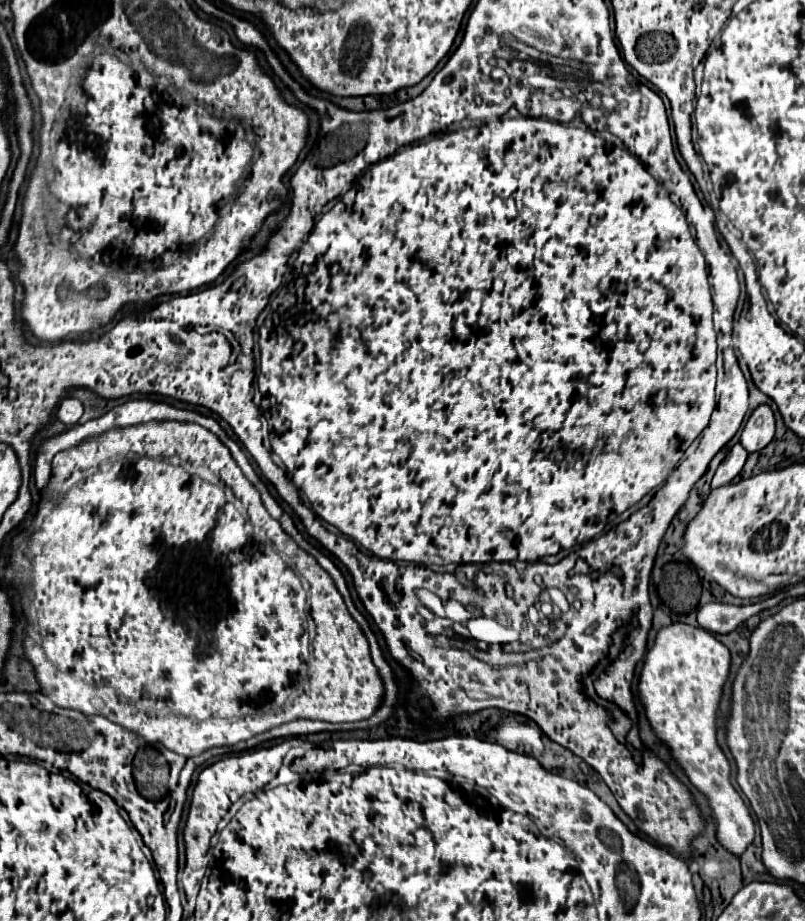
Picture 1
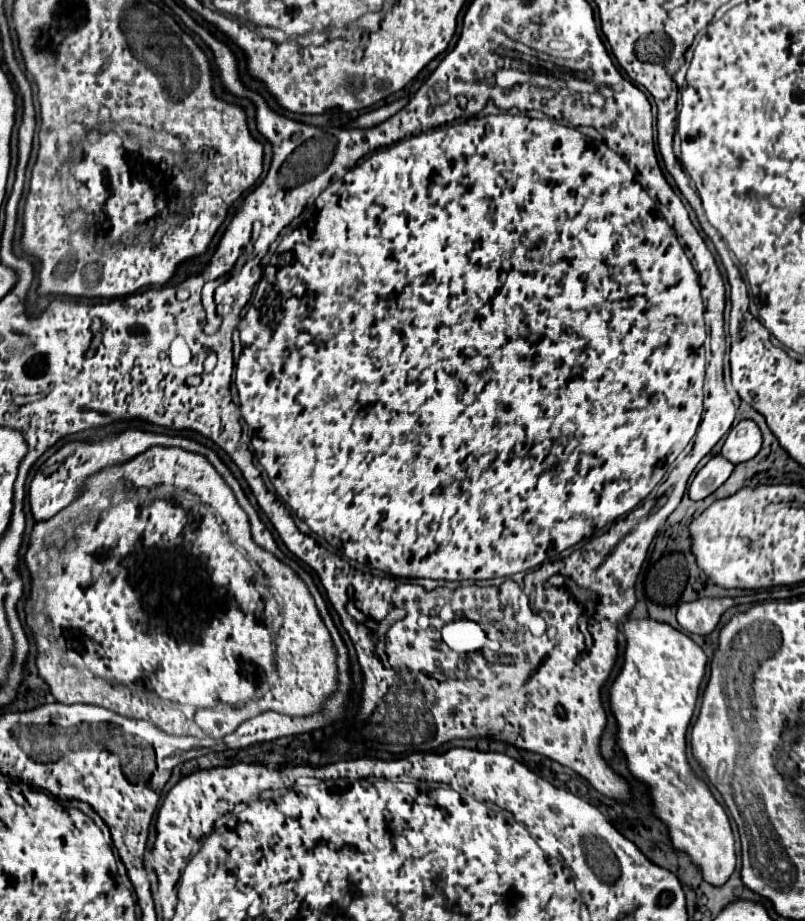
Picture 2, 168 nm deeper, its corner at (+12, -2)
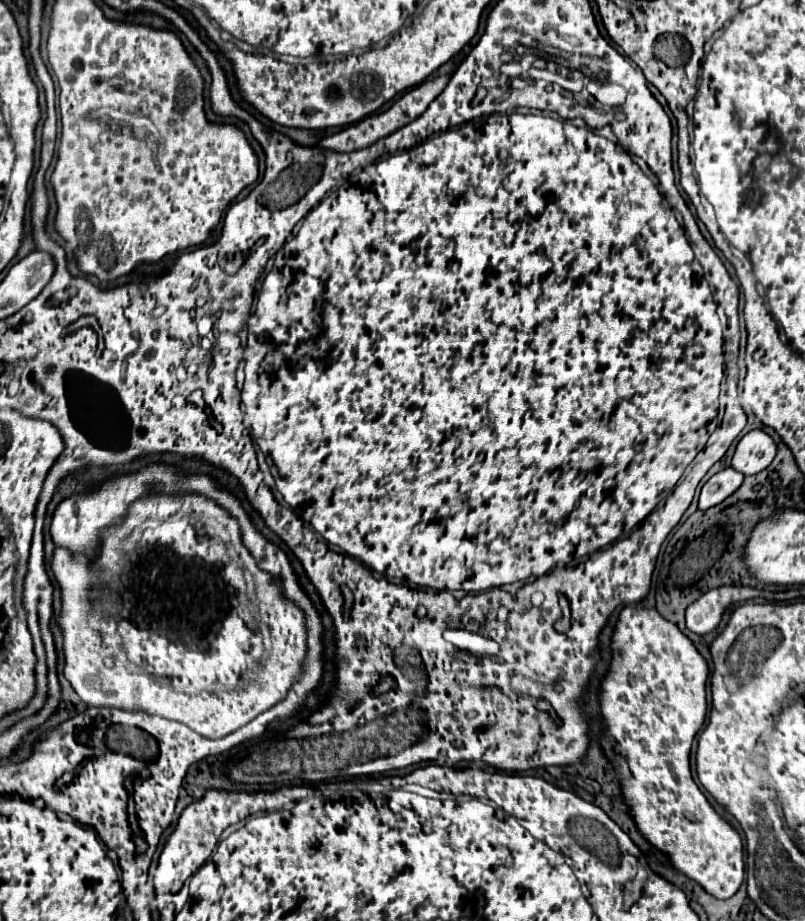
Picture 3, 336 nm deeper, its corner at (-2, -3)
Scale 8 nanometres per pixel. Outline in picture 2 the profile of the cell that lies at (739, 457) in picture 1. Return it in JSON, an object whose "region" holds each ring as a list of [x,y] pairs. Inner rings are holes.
{"region":[[[721,455],[713,457],[713,459],[695,475],[695,479],[693,479],[691,487],[689,487],[689,497],[691,497],[693,501],[705,499],[705,497],[711,495],[719,485],[723,485],[723,483],[729,479],[731,471],[733,471],[733,465],[731,465],[725,457],[721,457]]]}

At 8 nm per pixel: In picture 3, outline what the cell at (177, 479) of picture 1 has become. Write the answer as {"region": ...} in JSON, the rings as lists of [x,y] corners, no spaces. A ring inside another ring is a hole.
{"region":[[[149,486],[141,498],[137,498],[129,504],[127,516],[119,524],[103,530],[103,543],[97,560],[83,558],[83,554],[73,556],[65,548],[55,546],[51,568],[63,588],[63,612],[57,620],[59,628],[63,632],[63,652],[65,652],[63,674],[87,706],[139,710],[145,714],[155,714],[155,716],[163,716],[163,718],[181,722],[205,738],[223,738],[223,736],[235,732],[237,728],[245,726],[247,722],[251,722],[255,716],[269,710],[277,702],[285,700],[285,696],[291,690],[291,686],[295,684],[295,680],[303,676],[303,664],[305,664],[305,656],[307,656],[307,626],[304,613],[295,606],[295,602],[291,602],[283,594],[283,588],[279,584],[275,584],[273,576],[257,566],[251,552],[243,546],[239,520],[233,518],[229,514],[229,510],[221,508],[213,498],[209,498],[205,494],[165,494],[165,492],[157,492],[155,486]],[[179,513],[182,516],[172,516]],[[163,516],[169,516],[169,518],[163,518]],[[147,520],[159,520],[159,522],[155,526],[147,528]],[[151,554],[155,556],[155,564],[149,564]],[[69,578],[83,578],[83,580],[79,580],[79,584],[75,584],[75,580],[73,580],[73,584],[69,584],[71,582]],[[248,586],[254,589],[251,598],[247,594]],[[261,604],[271,604],[271,606],[279,604],[281,610],[285,612],[285,616],[281,620],[259,620]],[[179,608],[181,608],[181,614],[179,614]],[[97,614],[103,614],[103,618],[101,616],[97,618]]]}

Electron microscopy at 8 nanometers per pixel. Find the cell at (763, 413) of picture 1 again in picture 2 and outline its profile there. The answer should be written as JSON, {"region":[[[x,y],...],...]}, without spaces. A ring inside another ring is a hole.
{"region":[[[745,419],[739,421],[735,427],[731,427],[723,443],[721,455],[733,465],[737,465],[753,459],[759,453],[759,449],[761,449],[761,431],[753,421]]]}

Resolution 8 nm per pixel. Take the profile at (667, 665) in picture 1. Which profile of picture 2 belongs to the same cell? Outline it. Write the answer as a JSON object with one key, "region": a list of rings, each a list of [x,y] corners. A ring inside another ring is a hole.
{"region":[[[627,619],[623,623],[625,653],[619,675],[609,687],[609,707],[617,719],[615,743],[627,759],[629,773],[643,785],[647,785],[653,815],[667,825],[669,841],[675,851],[689,855],[691,863],[701,871],[703,881],[709,885],[723,885],[735,871],[735,839],[725,809],[715,801],[709,787],[697,779],[687,763],[685,753],[685,729],[691,723],[693,709],[699,695],[699,683],[705,677],[707,657],[703,649],[693,643],[685,633],[673,629],[667,623],[653,619]]]}

